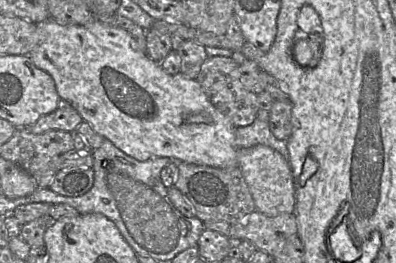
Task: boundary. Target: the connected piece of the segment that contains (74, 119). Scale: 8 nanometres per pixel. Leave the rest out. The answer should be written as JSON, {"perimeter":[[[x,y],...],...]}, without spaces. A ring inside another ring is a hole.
{"perimeter":[[[60,100],[55,111],[42,116],[36,123],[20,129],[26,129],[34,134],[50,130],[76,132],[83,121],[79,112],[70,103]]]}

